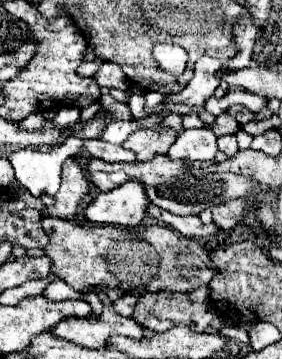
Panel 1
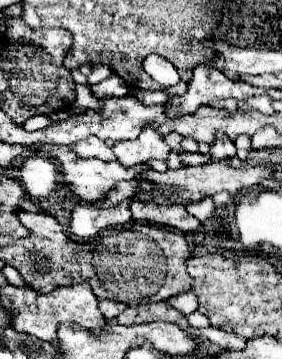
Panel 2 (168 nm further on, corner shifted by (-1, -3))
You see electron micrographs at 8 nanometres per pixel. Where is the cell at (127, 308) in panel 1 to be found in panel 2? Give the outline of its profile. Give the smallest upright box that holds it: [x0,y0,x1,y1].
[99,301,125,321]

